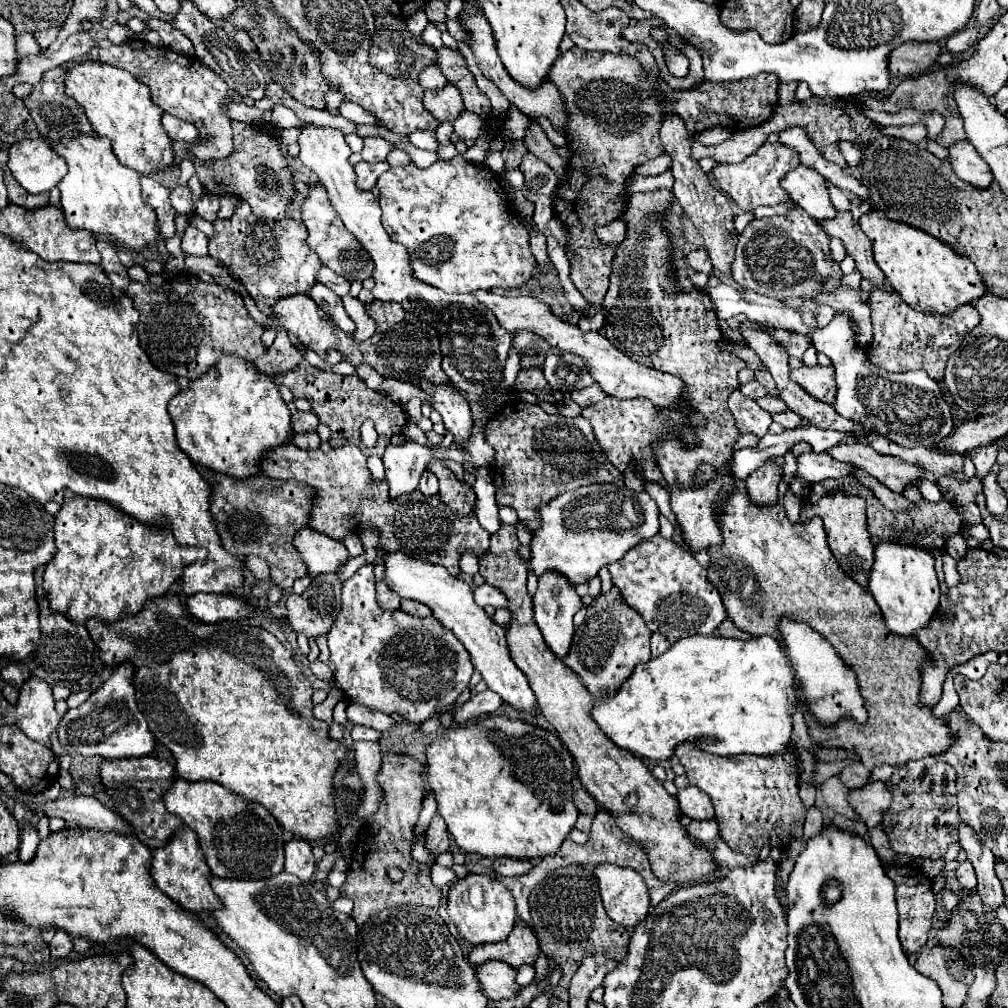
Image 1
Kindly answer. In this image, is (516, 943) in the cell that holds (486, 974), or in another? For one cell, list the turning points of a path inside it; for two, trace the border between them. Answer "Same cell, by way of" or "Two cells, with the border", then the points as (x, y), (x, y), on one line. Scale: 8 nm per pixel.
Two cells, with the border (474, 967), (480, 966), (481, 964), (484, 964), (488, 961), (496, 960), (505, 964), (509, 964), (509, 966), (512, 966), (516, 969)

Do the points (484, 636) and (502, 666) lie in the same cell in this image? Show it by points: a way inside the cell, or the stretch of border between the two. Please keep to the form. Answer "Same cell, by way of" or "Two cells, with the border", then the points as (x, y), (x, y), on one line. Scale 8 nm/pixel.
Same cell, by way of (489, 651)

